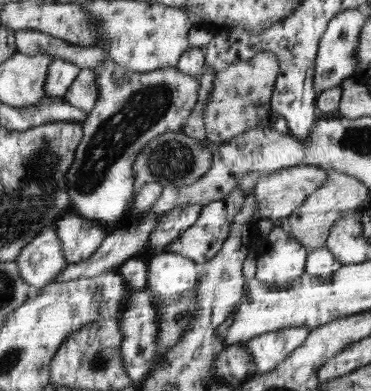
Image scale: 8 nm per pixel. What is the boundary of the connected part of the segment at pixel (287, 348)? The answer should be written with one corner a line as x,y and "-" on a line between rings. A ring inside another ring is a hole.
307,328
281,329
241,343
252,356
253,375
261,375
275,369
307,339
311,330

